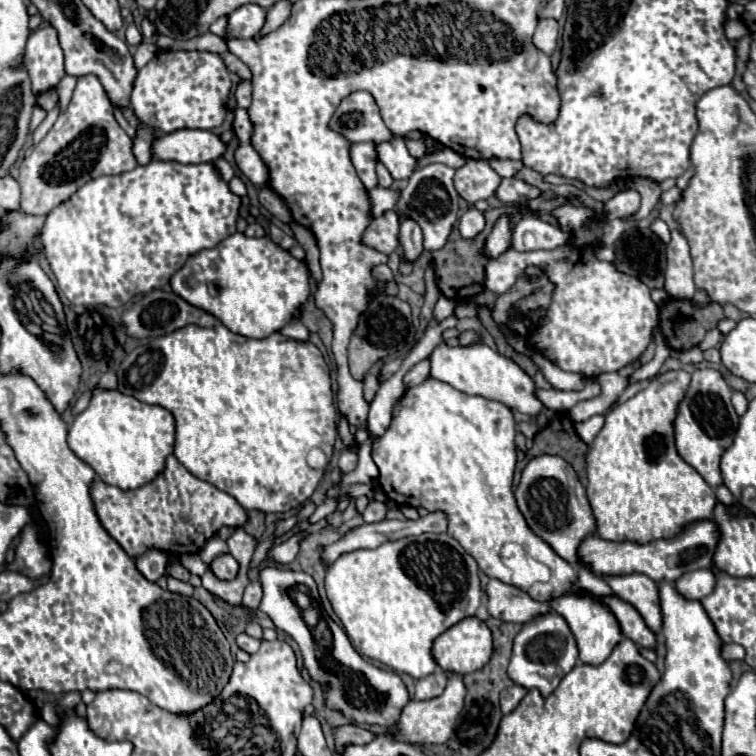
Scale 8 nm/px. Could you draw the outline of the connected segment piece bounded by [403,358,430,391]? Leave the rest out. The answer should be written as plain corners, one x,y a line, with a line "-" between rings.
426,358
419,362
415,367
409,370
404,378
403,383
405,391
409,388
421,384
430,376
430,360

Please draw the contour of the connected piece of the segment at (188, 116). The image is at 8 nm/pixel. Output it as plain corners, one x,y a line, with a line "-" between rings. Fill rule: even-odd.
159,50
147,66
143,66
133,82
131,108
135,116
149,128
171,134
181,128
211,130
223,124
225,104
231,80
225,62
209,52
165,52

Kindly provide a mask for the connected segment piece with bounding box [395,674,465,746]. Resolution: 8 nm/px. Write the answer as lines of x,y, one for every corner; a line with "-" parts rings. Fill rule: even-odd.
451,674
447,688
441,696
431,698
431,700
409,700
409,704
403,708
399,720
395,722
395,736
401,742
413,744
413,746
423,746
423,744
445,744
449,736
453,734
455,720
459,716
459,710
463,708
463,698
465,698
465,686
459,674

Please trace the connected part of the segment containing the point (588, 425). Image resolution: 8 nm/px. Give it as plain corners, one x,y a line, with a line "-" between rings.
595,414
595,416
591,416
589,420
577,424
577,434
581,436
583,442
591,444
593,438
595,438
595,436
599,434
599,430
603,428
603,424
605,424
605,416
603,416
603,414

